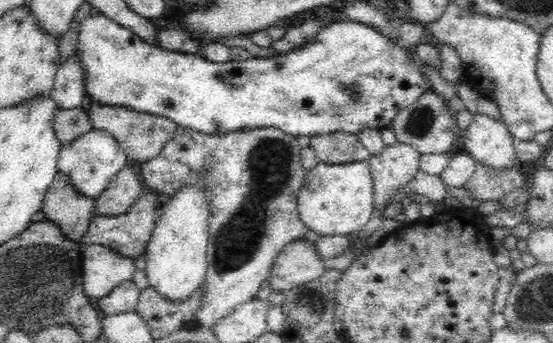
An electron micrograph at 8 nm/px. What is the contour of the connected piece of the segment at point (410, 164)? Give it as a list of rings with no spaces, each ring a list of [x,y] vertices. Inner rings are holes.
[[[408,143],[386,146],[379,157],[369,157],[369,168],[375,185],[375,203],[387,207],[395,193],[416,178],[424,153]]]

